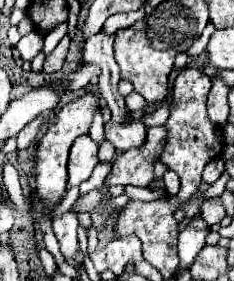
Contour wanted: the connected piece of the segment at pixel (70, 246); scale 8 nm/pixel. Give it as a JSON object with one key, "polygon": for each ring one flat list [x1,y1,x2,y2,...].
{"polygon":[[65,212,61,216,53,218,53,232,61,244,61,252,67,260,71,260,75,256,75,252,79,250,77,244,77,216,73,212]]}

